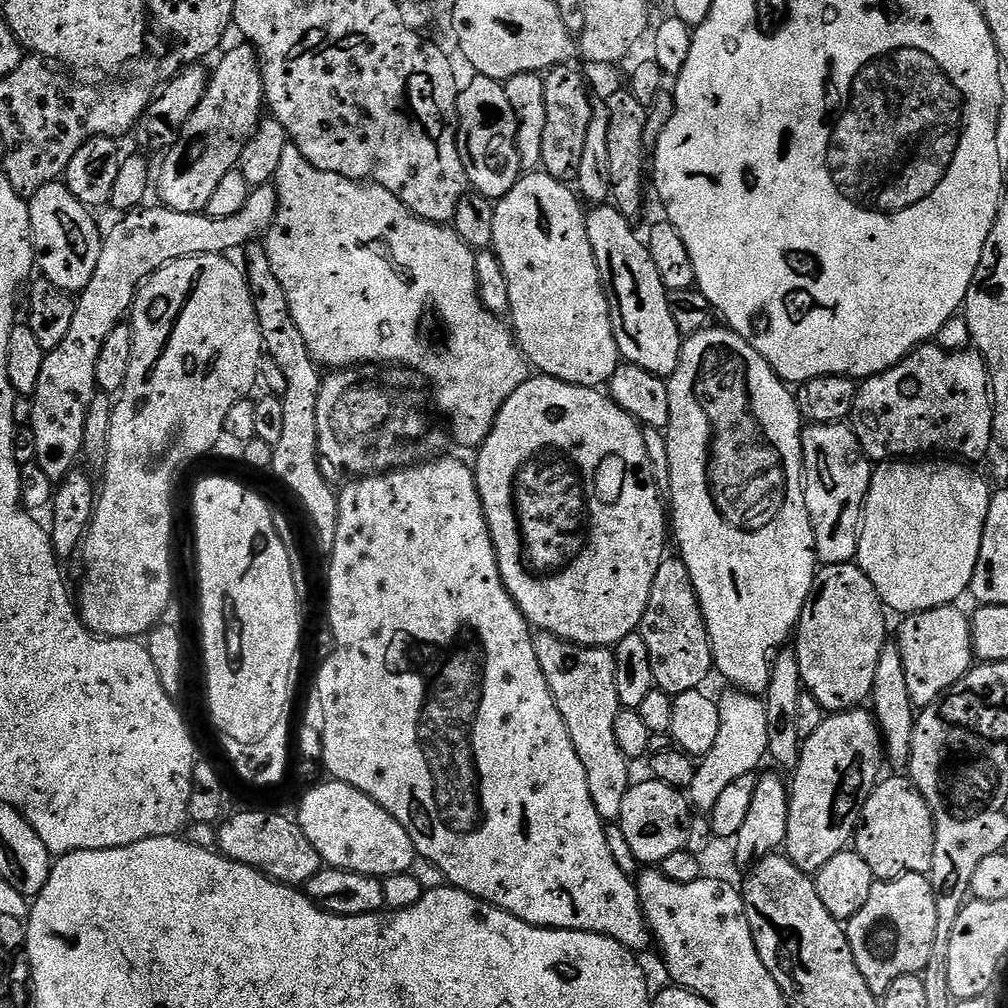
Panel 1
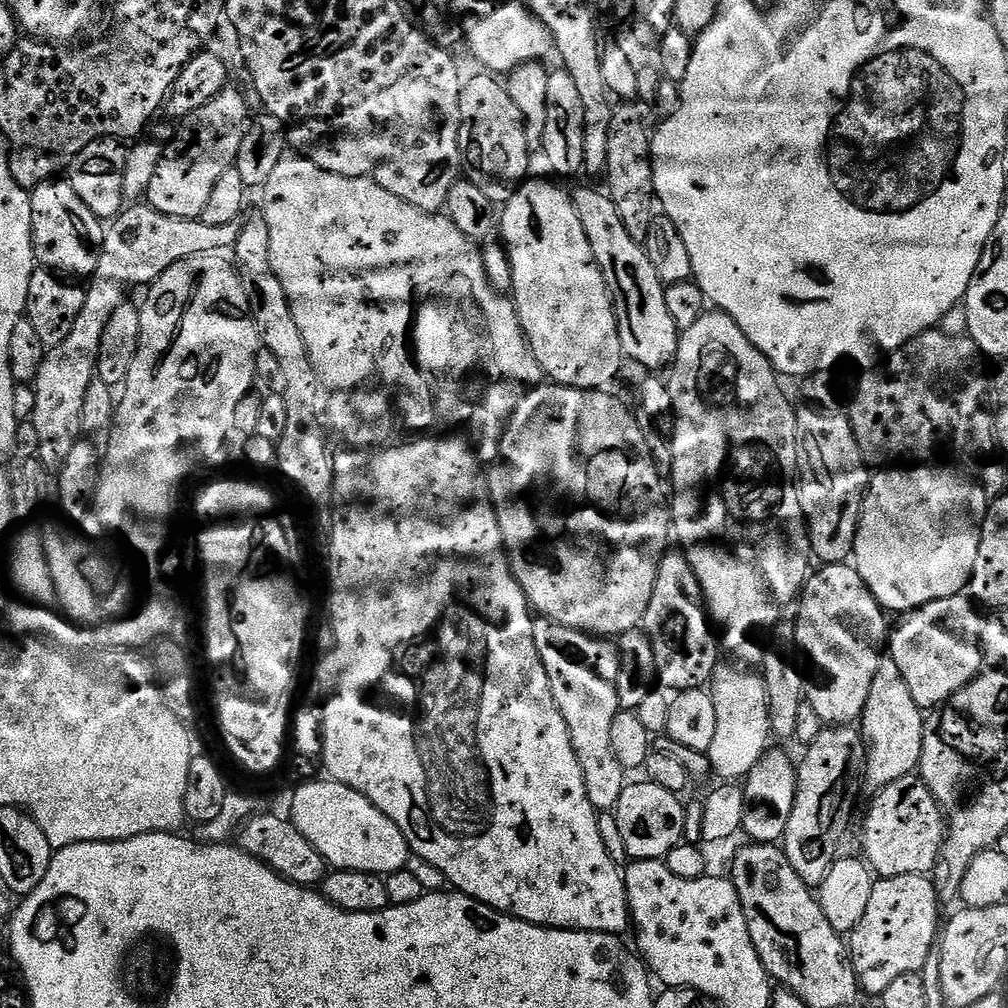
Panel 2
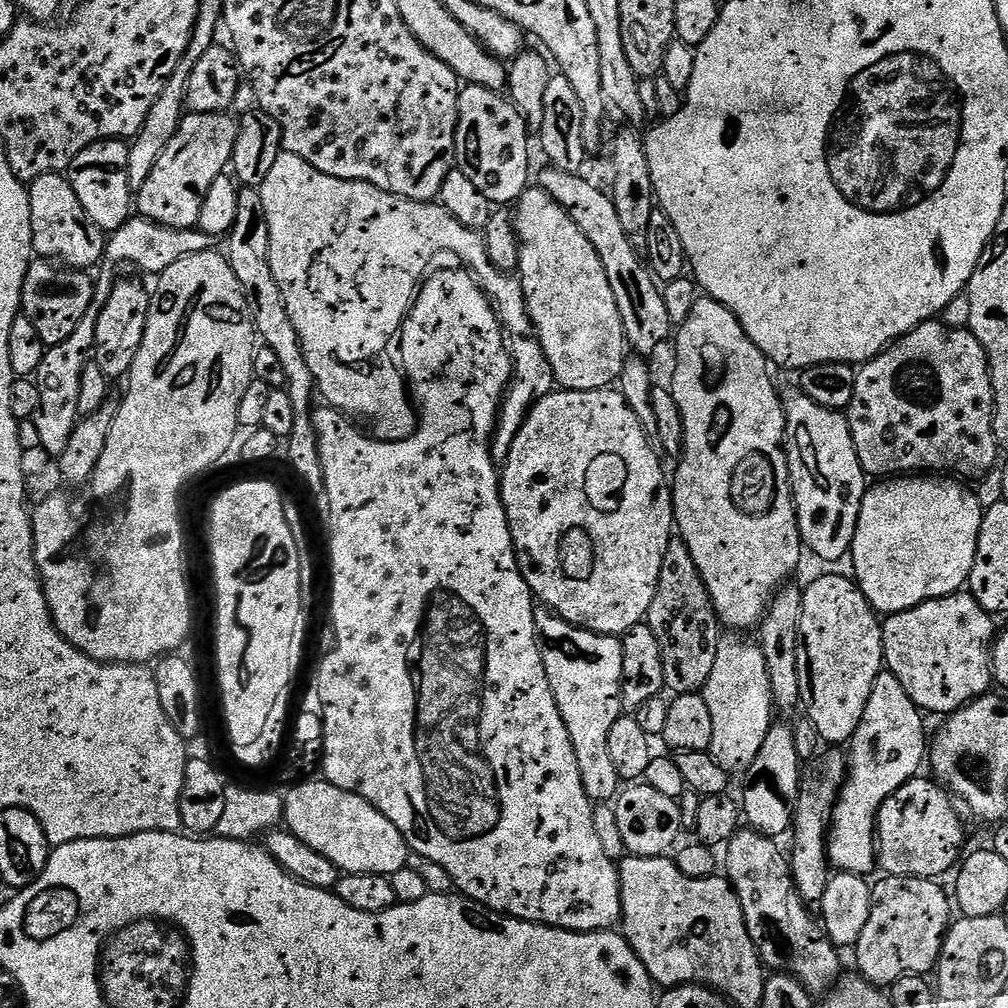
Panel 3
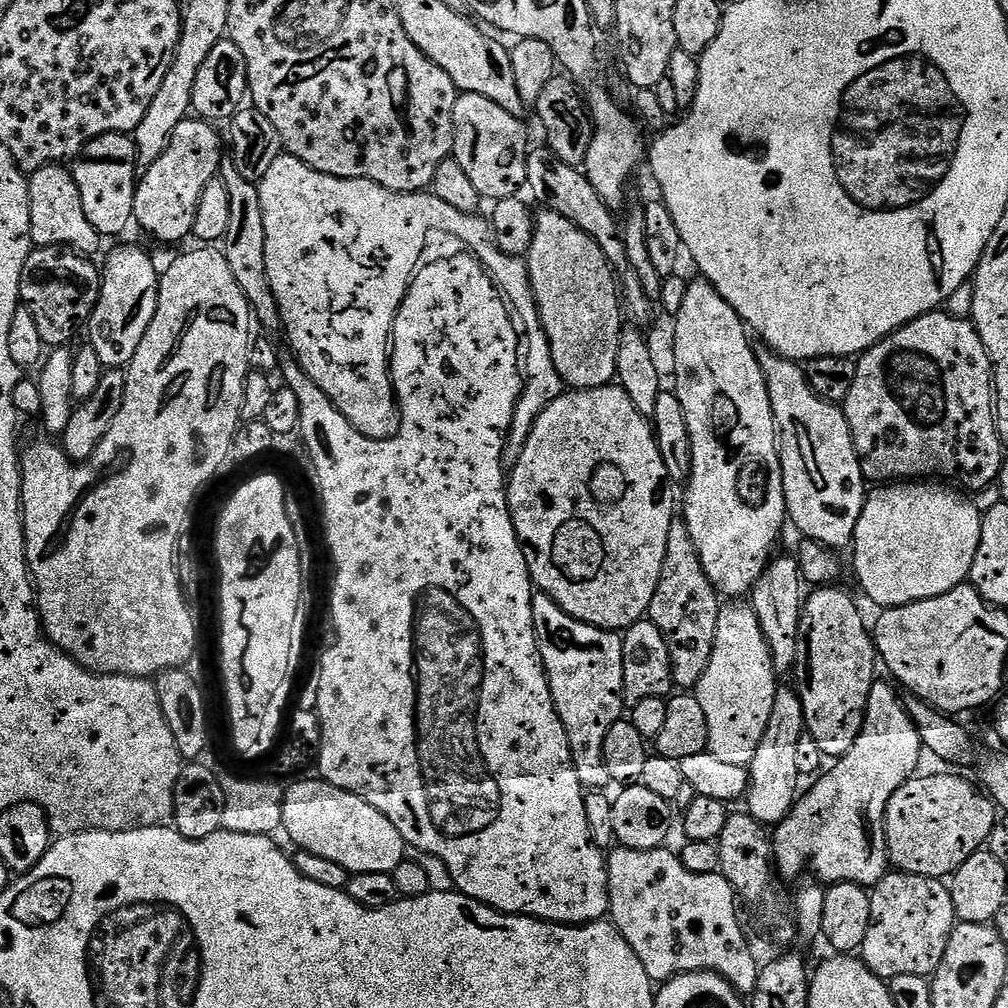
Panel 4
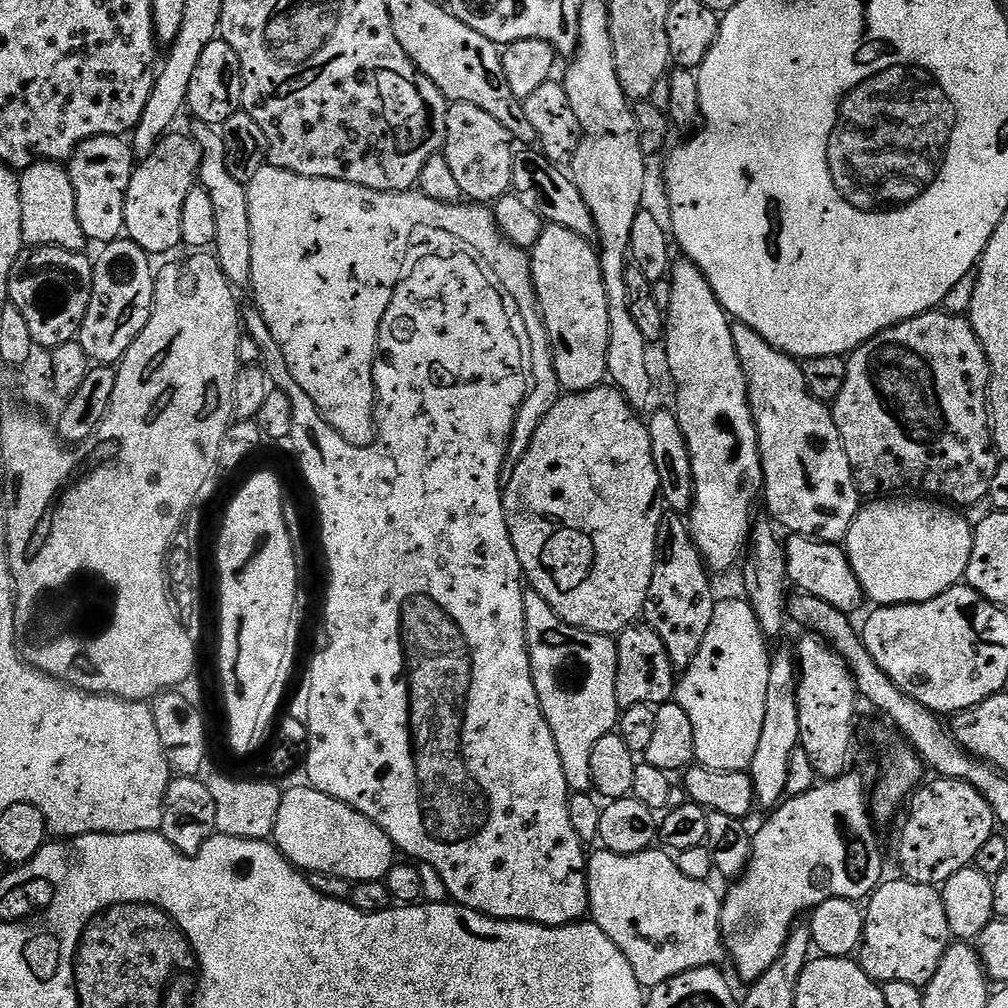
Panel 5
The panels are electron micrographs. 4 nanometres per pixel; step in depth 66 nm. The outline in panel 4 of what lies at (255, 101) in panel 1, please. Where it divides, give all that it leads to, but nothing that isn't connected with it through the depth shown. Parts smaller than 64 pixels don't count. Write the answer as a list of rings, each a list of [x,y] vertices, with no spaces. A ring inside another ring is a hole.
[[[186,118],[174,130],[162,158],[143,169],[134,194],[135,223],[164,244],[176,244],[189,239],[194,226],[194,214],[198,214],[198,202],[202,190],[211,180],[217,179],[220,161],[225,159],[226,148],[220,145],[215,123],[199,118]]]

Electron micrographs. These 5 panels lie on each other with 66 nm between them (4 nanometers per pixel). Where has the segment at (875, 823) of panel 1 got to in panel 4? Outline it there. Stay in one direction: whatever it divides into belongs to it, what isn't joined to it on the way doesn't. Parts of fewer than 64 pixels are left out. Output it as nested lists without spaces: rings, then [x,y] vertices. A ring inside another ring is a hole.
[[[936,772],[933,776],[917,774],[894,790],[886,810],[884,833],[888,839],[888,859],[895,871],[935,880],[948,878],[966,858],[987,845],[998,823],[998,809],[973,784],[948,772]]]

